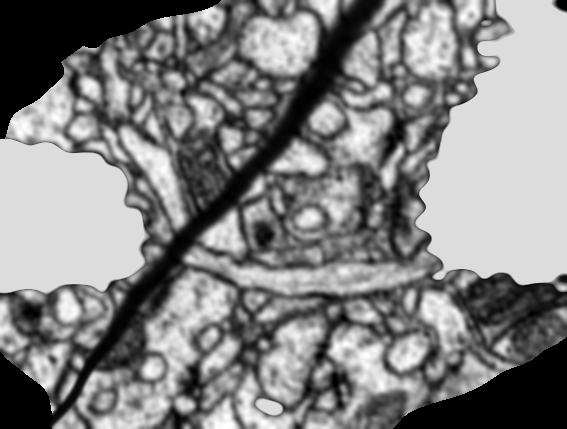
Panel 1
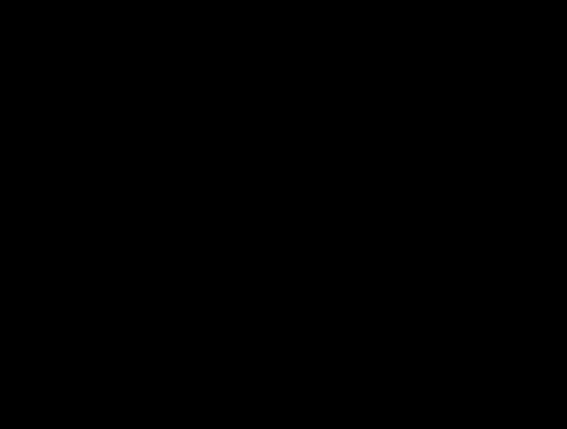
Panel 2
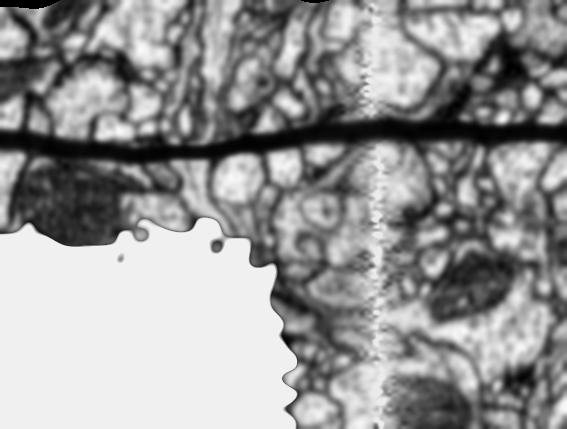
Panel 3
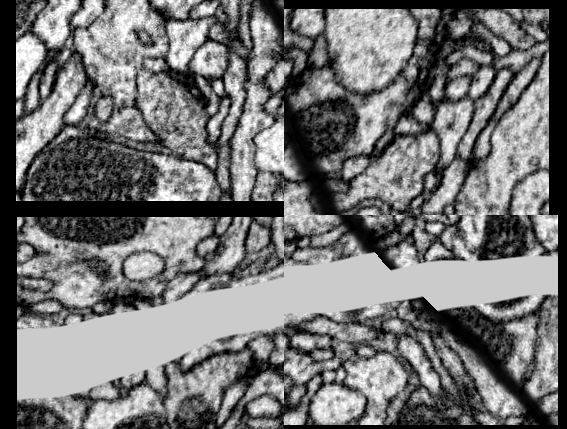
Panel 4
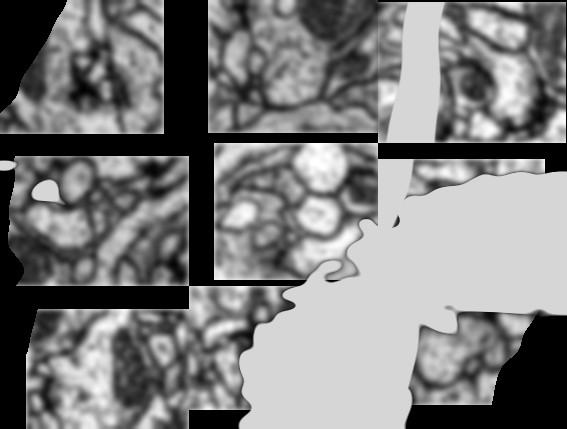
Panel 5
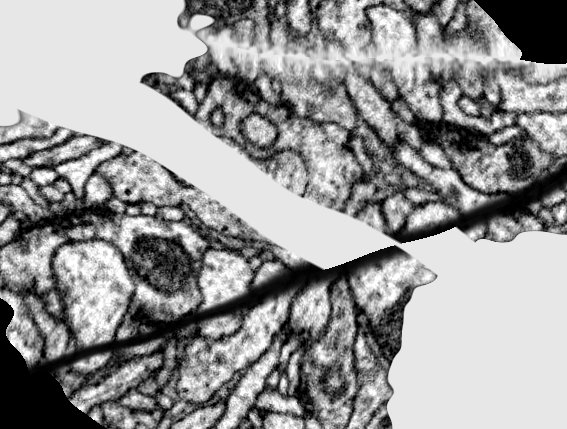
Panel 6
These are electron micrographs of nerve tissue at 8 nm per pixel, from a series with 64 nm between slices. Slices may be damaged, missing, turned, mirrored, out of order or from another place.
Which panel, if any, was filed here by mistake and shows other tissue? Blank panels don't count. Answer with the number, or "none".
none

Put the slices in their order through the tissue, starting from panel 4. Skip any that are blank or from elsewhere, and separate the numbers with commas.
4, 6, 3, 5, 1

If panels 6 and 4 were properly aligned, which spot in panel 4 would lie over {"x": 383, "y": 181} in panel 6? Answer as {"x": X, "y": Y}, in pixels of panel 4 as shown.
{"x": 276, "y": 249}

